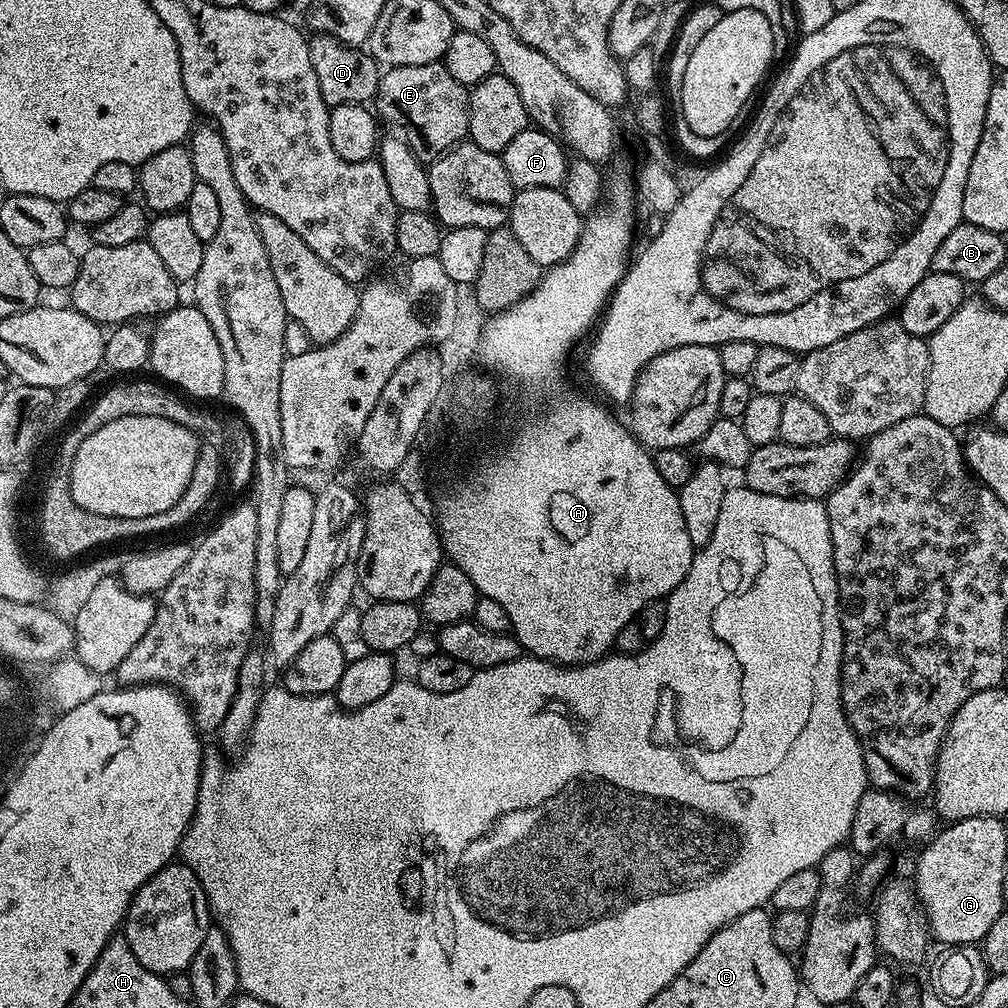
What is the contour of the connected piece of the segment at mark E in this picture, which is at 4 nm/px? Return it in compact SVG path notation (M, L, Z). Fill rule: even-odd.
M443 63L398 66L388 68L381 75L374 108L385 125L396 127L393 129L404 137L421 162L431 162L467 137L470 122L468 93L469 89L457 82Z

